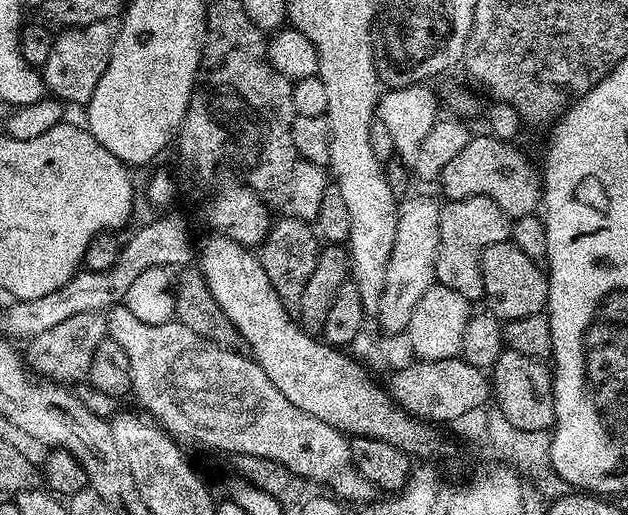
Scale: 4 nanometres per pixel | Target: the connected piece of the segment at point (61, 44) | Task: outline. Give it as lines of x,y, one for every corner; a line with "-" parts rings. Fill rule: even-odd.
97,21
91,25
81,25
79,29
62,29
55,36
52,55
48,55
48,63
41,66
40,72
45,88
59,101
71,101
79,107
90,102
100,83
100,75
104,75
104,67
108,67
114,46
115,34
112,29
110,33
110,27
107,22

